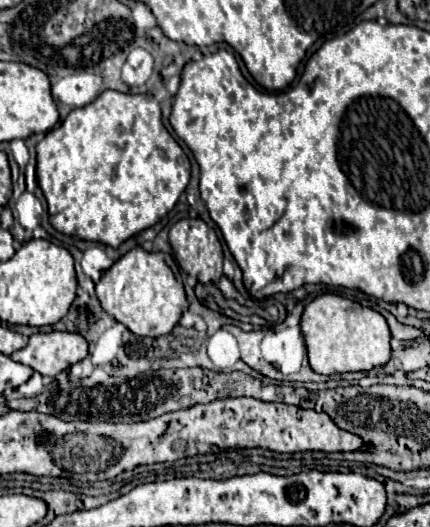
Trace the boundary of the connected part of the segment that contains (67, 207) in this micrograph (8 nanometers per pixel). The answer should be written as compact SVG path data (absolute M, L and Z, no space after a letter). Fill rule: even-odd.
M104 90L94 102L90 102L88 106L82 106L82 108L74 108L66 120L50 130L36 146L36 178L38 178L38 184L46 196L46 202L48 202L48 214L50 214L50 224L62 232L62 234L68 234L68 236L80 236L82 240L92 240L92 242L102 242L102 244L108 244L112 248L118 248L124 240L128 240L130 236L154 226L160 218L164 218L172 208L174 204L178 202L180 194L184 192L184 188L188 186L188 180L190 180L190 160L188 156L184 154L184 150L180 148L180 144L170 136L170 132L164 128L162 124L162 114L160 114L160 104L158 100L152 96L152 94L122 94L122 92L116 92L116 90Z

